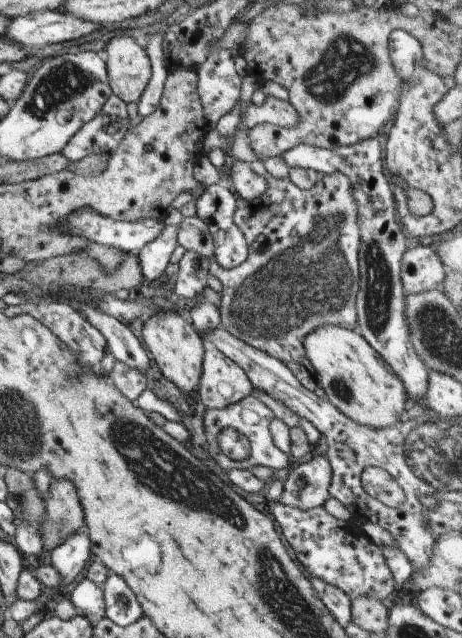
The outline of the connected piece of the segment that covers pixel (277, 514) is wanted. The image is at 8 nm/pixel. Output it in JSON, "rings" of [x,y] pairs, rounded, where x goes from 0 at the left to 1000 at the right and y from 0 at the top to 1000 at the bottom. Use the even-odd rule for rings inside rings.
{"rings":[[[604,787],[584,788],[584,801],[604,820],[613,842],[639,864],[643,879],[673,901],[734,922],[760,940],[777,934],[799,934],[825,944],[859,923],[827,861],[781,832],[779,818],[768,812],[729,813],[699,793],[656,801]]]}

